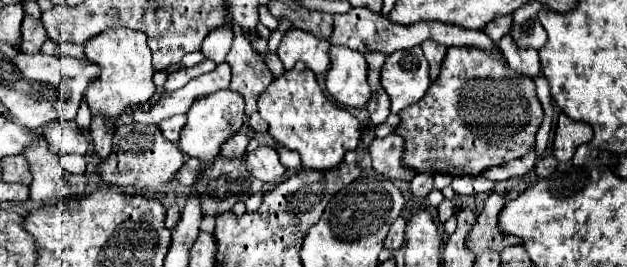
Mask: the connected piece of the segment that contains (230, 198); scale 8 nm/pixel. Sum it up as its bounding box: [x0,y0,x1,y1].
[198,156,264,216]

